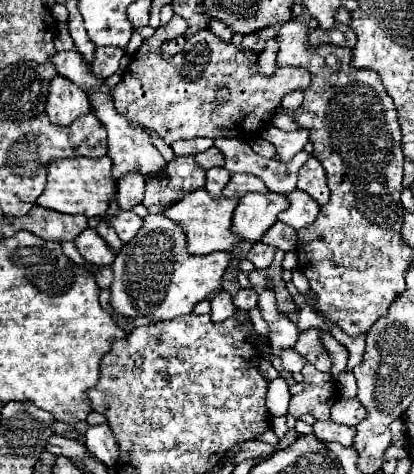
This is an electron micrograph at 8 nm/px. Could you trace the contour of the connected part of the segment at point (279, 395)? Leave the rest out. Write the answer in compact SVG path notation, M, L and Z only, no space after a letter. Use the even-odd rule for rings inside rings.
M274 379L268 383L268 395L266 395L266 407L272 417L288 415L288 383L284 379Z

